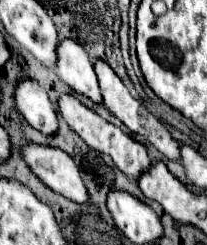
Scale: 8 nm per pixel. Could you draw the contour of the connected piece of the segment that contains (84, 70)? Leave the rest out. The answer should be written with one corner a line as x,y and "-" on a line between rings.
63,39
57,45
57,61
55,61
55,73
61,81
65,81
71,89
77,93
93,99
95,103
101,103
97,77
91,65
91,59
83,51
83,47
73,39

